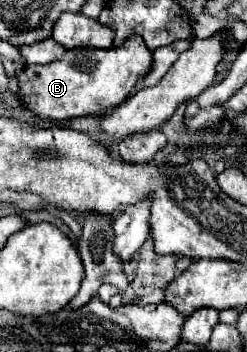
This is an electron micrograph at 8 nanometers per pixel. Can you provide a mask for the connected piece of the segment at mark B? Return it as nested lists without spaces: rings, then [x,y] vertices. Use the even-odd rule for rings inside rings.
[[[129,36],[117,48],[73,48],[61,60],[43,66],[23,66],[17,72],[19,100],[43,120],[71,120],[79,116],[101,116],[127,100],[135,82],[149,72],[153,64],[151,50],[143,38]]]

